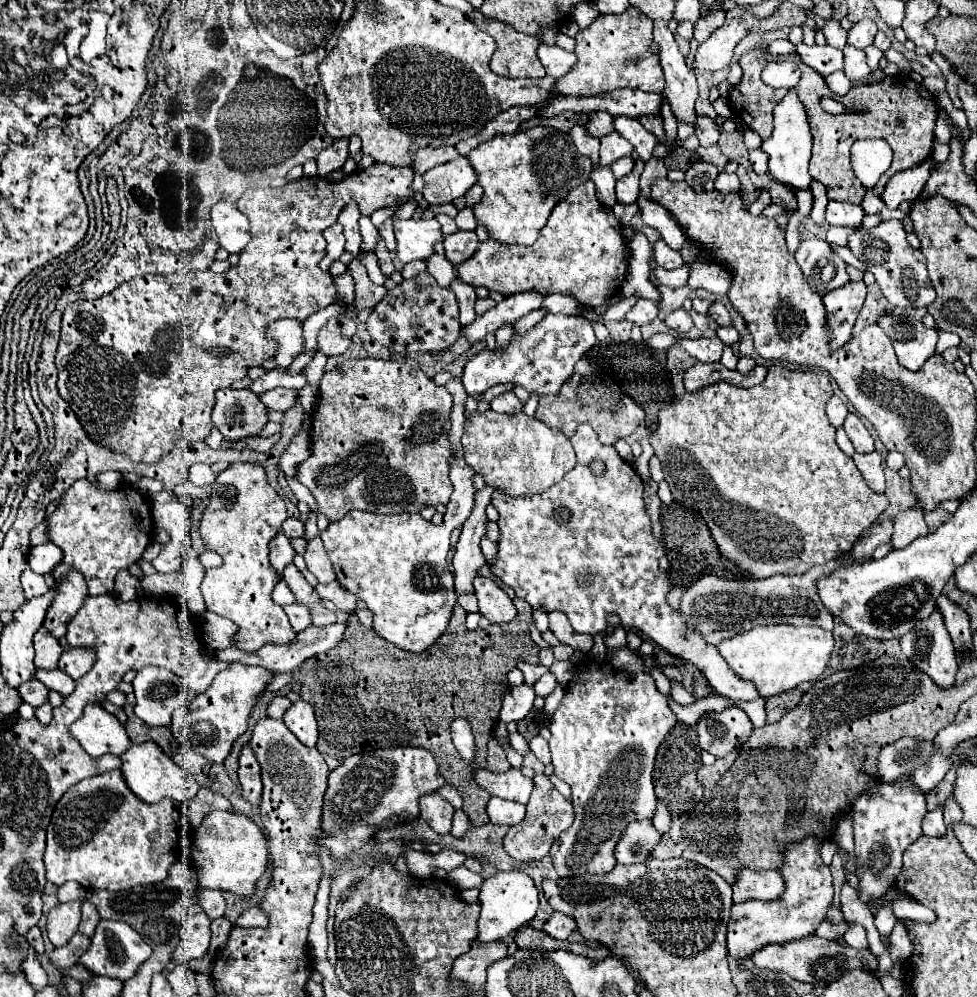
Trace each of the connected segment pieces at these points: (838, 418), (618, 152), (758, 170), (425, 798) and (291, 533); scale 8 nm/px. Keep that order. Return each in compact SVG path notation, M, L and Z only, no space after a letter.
M834 395L834 397L830 399L828 407L826 407L826 413L828 413L828 419L830 419L830 423L832 423L834 427L842 427L844 419L846 419L846 415L848 415L848 407Z
M608 133L600 141L602 141L602 147L600 147L600 167L612 165L616 159L620 159L624 155L630 155L632 149L634 149L618 133Z
M762 149L750 151L750 165L752 165L756 175L764 175L768 171L768 161L766 159L768 159L768 155Z
M438 791L426 793L418 799L420 805L420 817L440 835L450 833L450 825L452 825L452 815L454 815L454 807L442 799L438 795Z
M288 517L288 519L282 523L282 533L286 533L288 537L302 537L302 533L304 533L304 525L302 525L300 519Z

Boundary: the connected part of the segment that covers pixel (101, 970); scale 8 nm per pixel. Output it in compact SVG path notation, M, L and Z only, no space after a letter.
M100 921L96 927L96 935L92 937L92 945L88 951L78 959L80 965L84 965L88 971L96 975L106 975L112 979L126 981L136 975L138 967L152 955L152 949L142 941L138 931L134 931L130 925L120 923L120 921Z

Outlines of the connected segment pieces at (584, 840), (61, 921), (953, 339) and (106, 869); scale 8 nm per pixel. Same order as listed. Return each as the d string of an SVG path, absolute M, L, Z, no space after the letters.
M584 657L574 665L574 677L566 685L564 699L550 719L550 753L554 775L572 787L574 823L554 841L550 849L552 863L560 877L572 877L580 873L608 873L614 865L614 847L622 837L622 831L632 821L652 819L656 811L656 793L652 783L654 759L660 743L678 723L676 713L668 707L666 697L656 689L650 673L614 669L608 661L596 661Z
M70 901L56 905L48 913L48 937L54 947L62 947L70 941L70 937L78 931L80 923L80 901Z
M940 331L940 341L938 341L936 355L940 355L942 351L946 351L948 347L958 347L958 345L960 345L958 335L954 335L954 333L946 333L946 331Z
M114 769L76 783L58 801L48 827L48 841L44 853L46 879L58 887L66 881L76 881L84 889L108 891L122 891L146 883L160 883L168 877L170 867L174 863L182 861L186 864L184 859L180 859L180 855L182 849L190 847L190 837L190 825L180 815L172 799L162 799L154 805L142 803L136 795L132 795L132 791L128 791L120 769Z

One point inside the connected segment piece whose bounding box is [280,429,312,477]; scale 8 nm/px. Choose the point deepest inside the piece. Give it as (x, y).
(299, 449)

